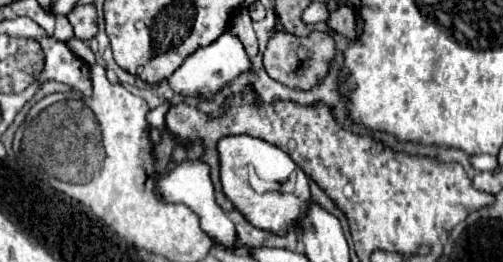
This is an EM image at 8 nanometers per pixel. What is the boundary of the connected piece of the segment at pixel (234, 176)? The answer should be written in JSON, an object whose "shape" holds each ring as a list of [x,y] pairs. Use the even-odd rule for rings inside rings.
{"shape":[[[224,136],[218,140],[218,162],[220,162],[220,180],[222,180],[222,190],[224,194],[232,200],[234,208],[240,210],[250,224],[256,228],[274,232],[274,234],[284,234],[288,228],[296,226],[296,216],[300,216],[300,208],[304,208],[304,200],[310,200],[310,190],[308,190],[308,178],[306,174],[298,168],[298,182],[292,192],[282,192],[282,190],[270,190],[264,194],[258,194],[252,190],[248,182],[248,150],[264,150],[264,140],[254,138],[254,136]]]}

